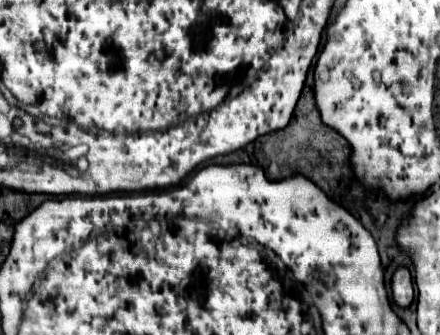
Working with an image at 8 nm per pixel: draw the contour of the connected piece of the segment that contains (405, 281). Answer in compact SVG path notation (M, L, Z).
M398 269L392 277L392 299L398 307L406 309L414 301L414 287L408 269Z

